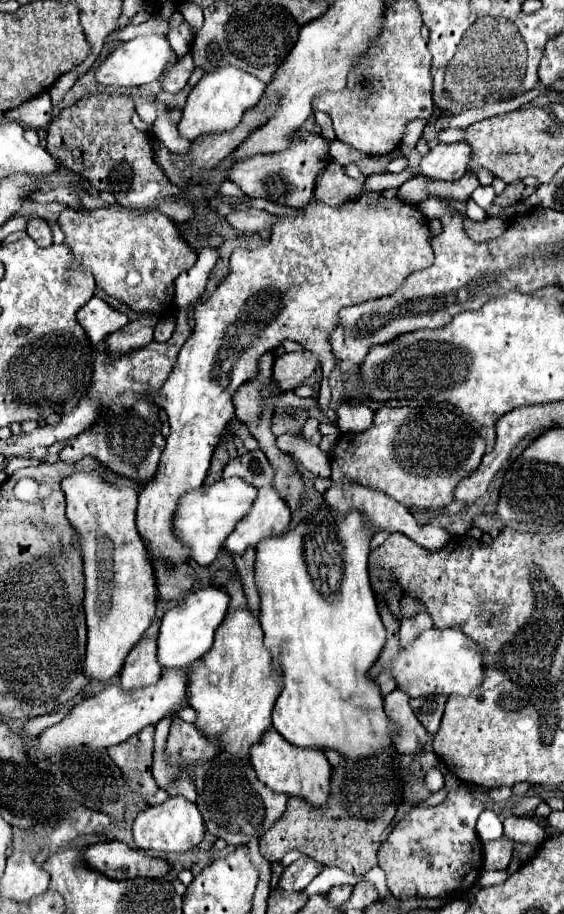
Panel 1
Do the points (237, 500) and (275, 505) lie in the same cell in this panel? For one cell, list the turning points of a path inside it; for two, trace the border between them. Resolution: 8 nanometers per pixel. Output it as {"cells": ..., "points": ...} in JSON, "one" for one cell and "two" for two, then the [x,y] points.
{"cells":"two","points":[[224,549],[225,540],[235,529],[237,522],[242,520],[252,508],[253,500],[255,500],[258,494],[258,489]]}

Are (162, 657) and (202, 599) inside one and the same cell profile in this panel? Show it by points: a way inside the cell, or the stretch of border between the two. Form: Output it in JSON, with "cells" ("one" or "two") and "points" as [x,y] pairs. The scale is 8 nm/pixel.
{"cells":"one","points":[[199,610]]}

